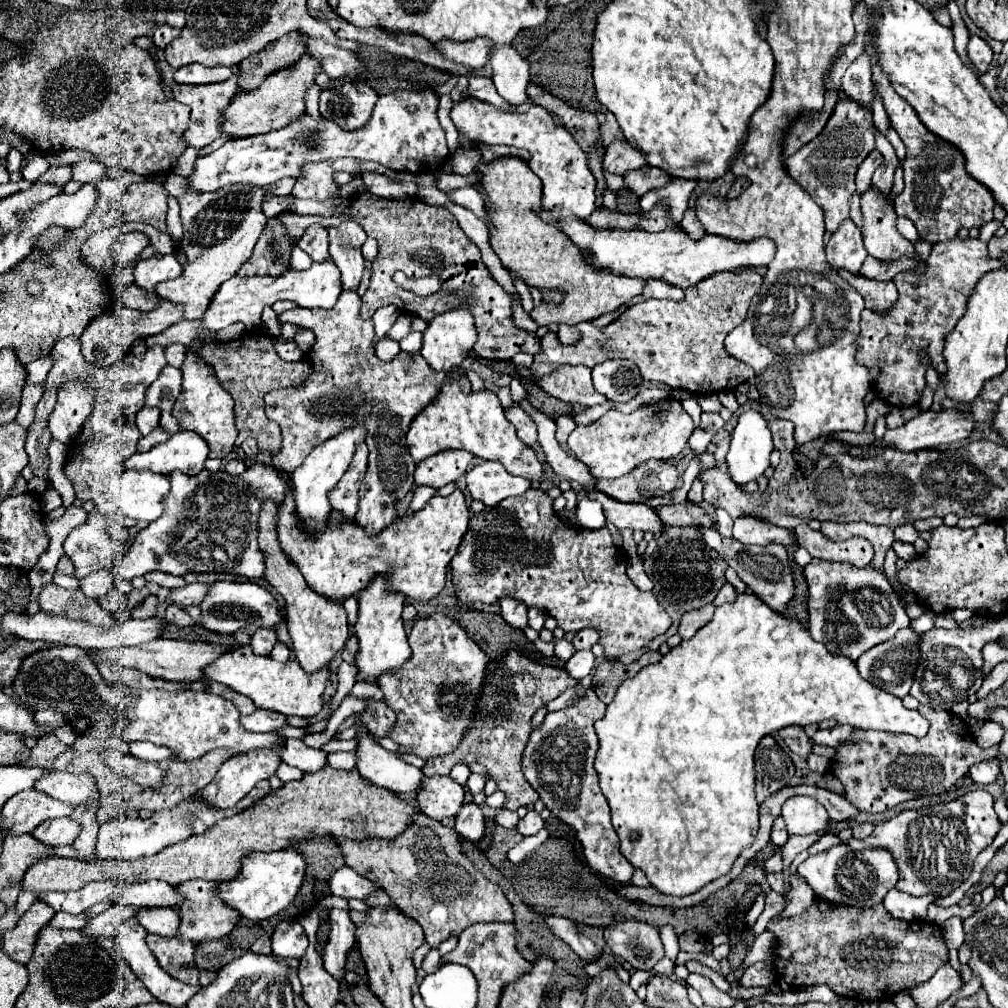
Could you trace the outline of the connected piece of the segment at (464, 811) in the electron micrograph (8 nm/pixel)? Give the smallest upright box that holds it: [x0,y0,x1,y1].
[455,803,485,843]

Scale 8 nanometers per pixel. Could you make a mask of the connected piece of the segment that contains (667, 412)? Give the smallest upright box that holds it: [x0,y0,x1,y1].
[569,399,693,479]

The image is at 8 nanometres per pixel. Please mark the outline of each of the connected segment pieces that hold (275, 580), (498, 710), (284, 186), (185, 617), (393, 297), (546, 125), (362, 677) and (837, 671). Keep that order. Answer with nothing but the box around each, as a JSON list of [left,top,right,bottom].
[[257,499,349,673],[423,651,579,811],[271,179,295,195],[165,605,195,627],[277,195,541,361],[451,97,595,219],[355,579,411,683],[595,593,929,895]]

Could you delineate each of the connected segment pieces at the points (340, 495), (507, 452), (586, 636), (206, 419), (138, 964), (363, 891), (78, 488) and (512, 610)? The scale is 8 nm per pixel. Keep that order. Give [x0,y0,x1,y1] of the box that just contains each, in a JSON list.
[[327,443,369,523],[407,369,547,481],[573,629,599,649],[173,329,237,459],[113,919,201,1007],[329,867,379,899],[47,339,167,552],[501,599,527,631]]

